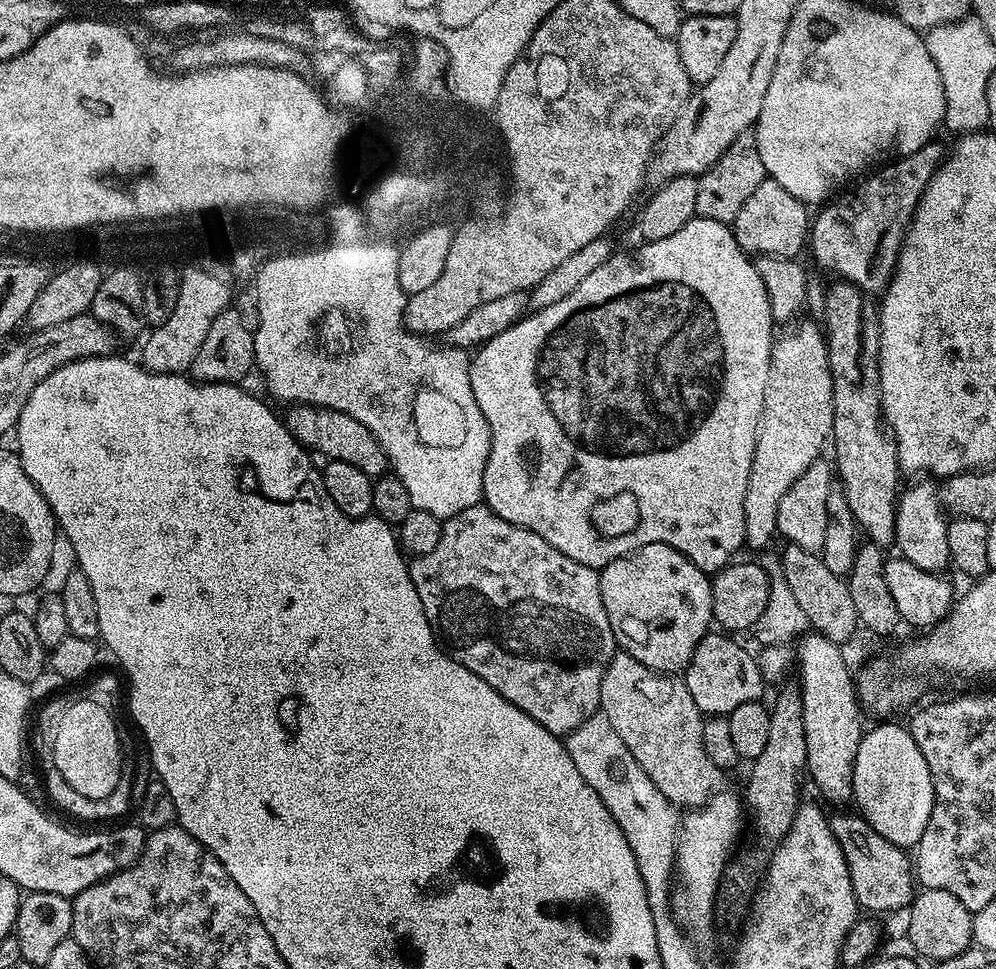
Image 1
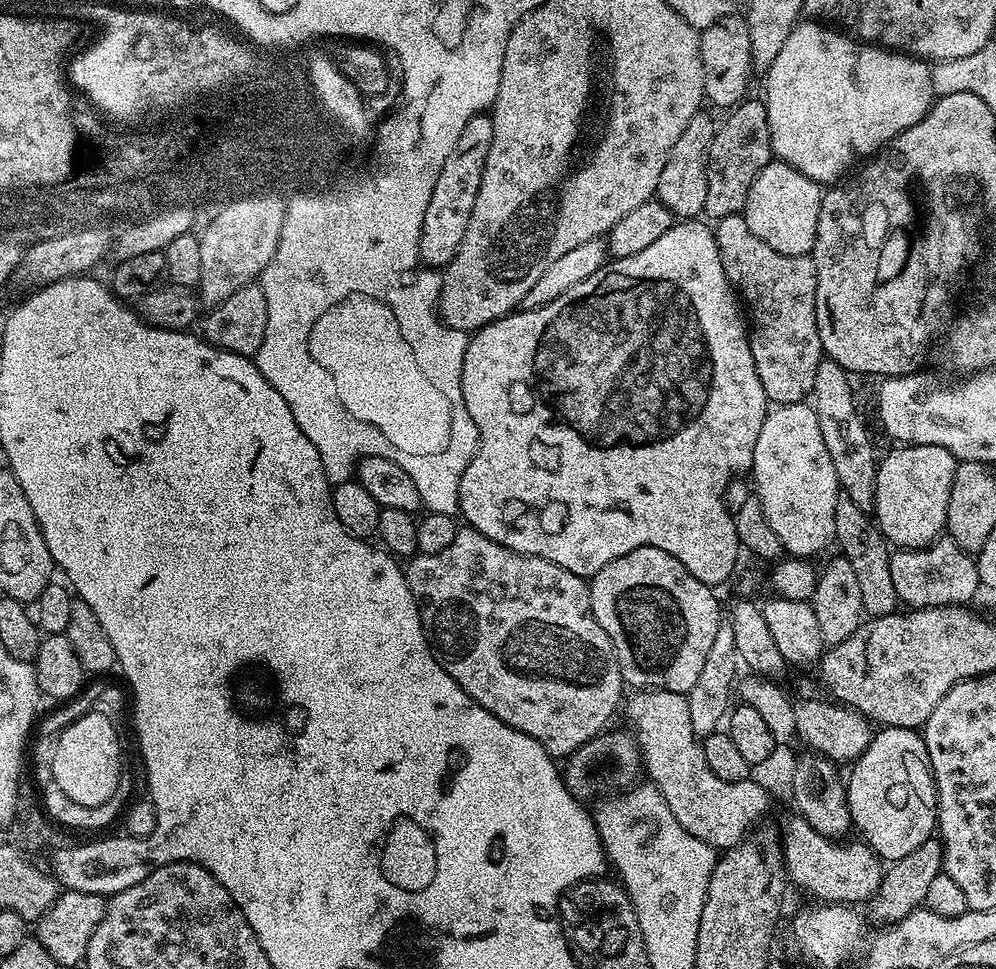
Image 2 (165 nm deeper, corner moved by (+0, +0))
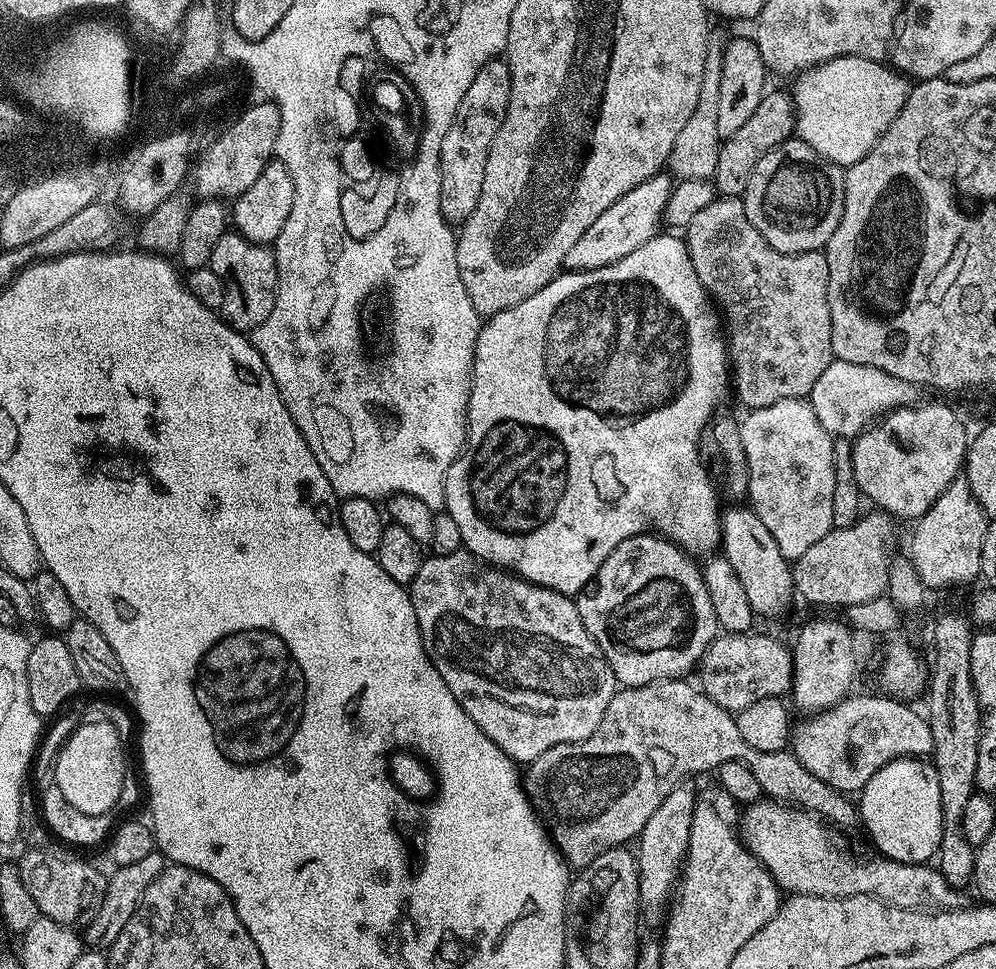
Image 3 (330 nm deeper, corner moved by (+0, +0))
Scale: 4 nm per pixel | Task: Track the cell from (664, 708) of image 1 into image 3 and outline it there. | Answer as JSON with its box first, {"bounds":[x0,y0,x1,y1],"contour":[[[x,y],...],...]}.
{"bounds":[738,798,961,910],"contour":[[[761,798],[743,809],[738,820],[740,839],[766,866],[785,893],[798,896],[873,896],[895,908],[917,910],[951,910],[961,907],[961,889],[955,888],[931,863],[903,864],[885,860],[879,854],[863,856],[855,852],[841,833],[830,831],[829,825],[815,812],[778,804]]]}

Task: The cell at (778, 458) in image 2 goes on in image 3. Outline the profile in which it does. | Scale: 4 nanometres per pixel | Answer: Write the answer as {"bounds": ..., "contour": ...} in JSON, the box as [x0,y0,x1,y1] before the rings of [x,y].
{"bounds":[740,398,834,562],"contour":[[[782,398],[774,406],[754,408],[747,415],[740,424],[742,446],[750,466],[746,500],[762,518],[766,530],[774,534],[778,550],[794,562],[833,527],[834,438],[818,422],[808,398]]]}

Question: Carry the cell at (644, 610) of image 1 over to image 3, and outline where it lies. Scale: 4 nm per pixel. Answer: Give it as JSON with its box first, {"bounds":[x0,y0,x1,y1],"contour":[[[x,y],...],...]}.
{"bounds":[574,534,718,688],"contour":[[[645,534],[634,538],[626,538],[626,542],[622,542],[622,546],[615,548],[610,554],[610,558],[606,558],[606,562],[602,562],[602,566],[598,566],[592,581],[581,592],[576,593],[574,599],[578,606],[578,614],[582,618],[582,626],[586,626],[586,630],[602,650],[606,662],[610,662],[610,670],[614,670],[617,685],[633,688],[634,686],[646,686],[650,682],[658,682],[659,680],[678,680],[687,677],[689,675],[687,672],[691,668],[693,671],[699,665],[700,659],[704,656],[704,651],[716,639],[718,625],[714,614],[714,606],[710,602],[710,594],[706,590],[703,571],[692,560],[695,559],[684,549],[676,547],[671,540],[659,534]]]}

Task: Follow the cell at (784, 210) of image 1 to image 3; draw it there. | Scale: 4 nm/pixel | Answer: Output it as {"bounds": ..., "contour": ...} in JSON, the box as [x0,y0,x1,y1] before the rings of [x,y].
{"bounds":[743,138,844,252],"contour":[[[793,138],[782,142],[758,166],[754,166],[754,174],[750,174],[750,182],[746,182],[743,194],[746,218],[754,222],[754,230],[774,246],[779,252],[819,252],[830,242],[830,236],[838,227],[842,218],[844,202],[844,173],[841,165],[830,162],[818,154],[804,140]]]}

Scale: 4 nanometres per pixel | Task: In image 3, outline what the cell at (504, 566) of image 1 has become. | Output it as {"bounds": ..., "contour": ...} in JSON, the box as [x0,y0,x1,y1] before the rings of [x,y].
{"bounds":[408,550,618,765],"contour":[[[459,550],[441,556],[432,554],[425,558],[418,574],[414,576],[408,588],[408,597],[412,600],[414,614],[418,618],[424,648],[434,662],[438,674],[442,674],[446,686],[450,686],[450,694],[454,694],[454,698],[458,698],[462,710],[466,710],[466,714],[470,714],[470,718],[474,718],[474,722],[480,727],[482,734],[486,734],[486,738],[490,738],[497,744],[510,759],[516,761],[517,765],[533,764],[539,756],[546,754],[546,750],[559,744],[582,742],[586,738],[590,738],[590,734],[594,734],[594,730],[598,730],[598,722],[602,722],[602,718],[606,714],[606,706],[610,706],[614,694],[618,691],[618,685],[614,678],[614,670],[610,670],[610,662],[606,662],[602,650],[596,645],[594,638],[586,630],[586,626],[582,626],[582,618],[578,614],[578,606],[573,597],[564,596],[560,592],[532,584],[522,576],[486,564],[478,559],[473,552],[467,550]]]}

